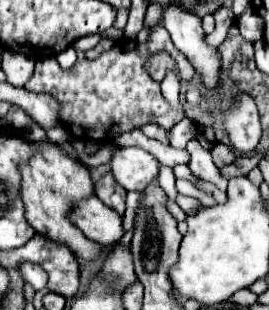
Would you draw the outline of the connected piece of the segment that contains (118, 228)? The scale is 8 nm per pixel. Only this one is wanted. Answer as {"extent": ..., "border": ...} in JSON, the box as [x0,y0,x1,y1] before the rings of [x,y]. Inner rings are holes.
{"extent":[70,197,124,247],"border":[[[88,197],[80,201],[70,217],[88,239],[104,247],[118,243],[124,235],[122,215],[106,207],[98,197]]]}

